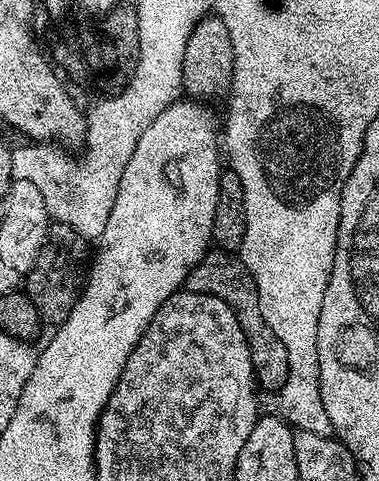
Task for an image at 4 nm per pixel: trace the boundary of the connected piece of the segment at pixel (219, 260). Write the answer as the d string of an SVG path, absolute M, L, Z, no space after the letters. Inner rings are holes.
M219 249L209 250L188 274L186 287L189 291L218 297L222 301L226 301L226 305L230 305L234 317L238 317L238 325L242 325L242 333L246 333L246 341L252 358L252 371L256 375L257 384L263 390L265 387L272 393L278 393L282 389L282 385L286 385L286 377L290 377L286 349L282 345L282 341L278 341L278 337L274 337L274 333L268 328L262 317L256 282L250 269L246 269L239 254Z

